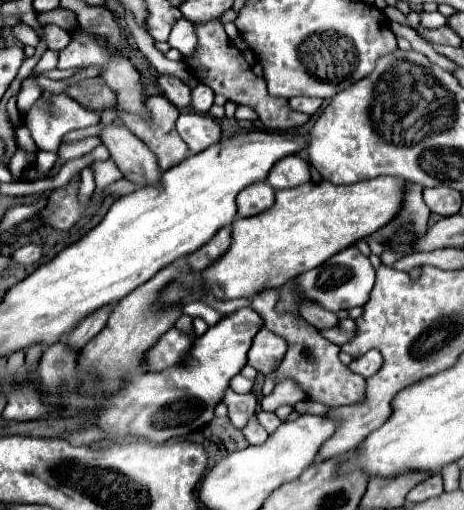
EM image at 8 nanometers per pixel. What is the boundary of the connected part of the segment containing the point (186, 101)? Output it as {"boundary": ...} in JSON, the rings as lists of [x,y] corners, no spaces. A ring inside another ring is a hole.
{"boundary":[[[158,75],[158,87],[162,89],[164,97],[178,109],[192,109],[192,95],[190,87],[170,75]]]}

